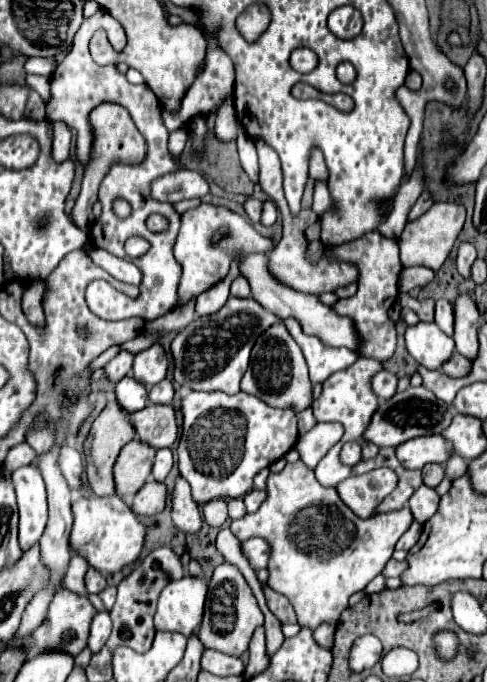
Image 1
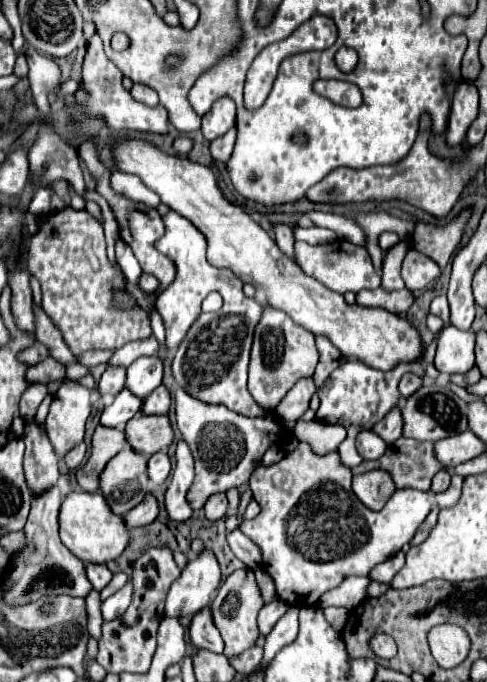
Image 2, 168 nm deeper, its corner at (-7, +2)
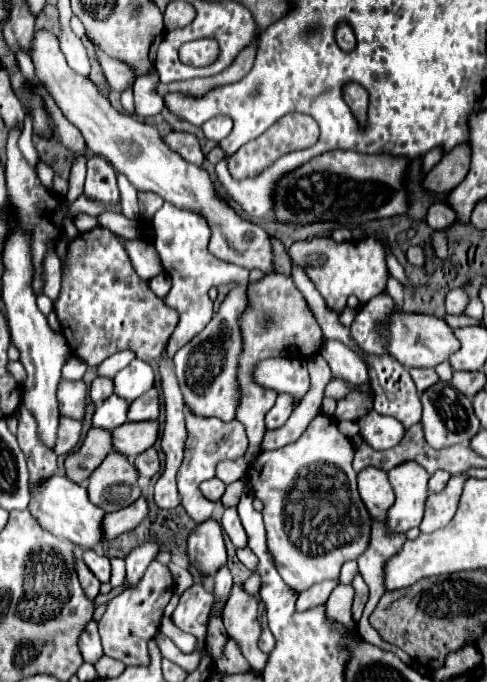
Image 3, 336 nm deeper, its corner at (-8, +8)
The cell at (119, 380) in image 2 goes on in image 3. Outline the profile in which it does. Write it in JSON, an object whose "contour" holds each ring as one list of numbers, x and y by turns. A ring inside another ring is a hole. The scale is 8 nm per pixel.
{"contour":[[94,378,94,382,90,384,90,398,94,404,100,404,104,402,108,396,112,396,112,390,114,390,114,384,110,378]]}

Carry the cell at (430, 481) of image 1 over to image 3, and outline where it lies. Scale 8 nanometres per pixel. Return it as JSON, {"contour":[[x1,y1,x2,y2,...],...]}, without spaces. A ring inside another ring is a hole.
{"contour":[[442,470,434,472,434,474,430,476,430,482,428,482,430,492,442,492,442,488,446,486,446,480,448,480,448,478,450,478,448,472,442,472]]}

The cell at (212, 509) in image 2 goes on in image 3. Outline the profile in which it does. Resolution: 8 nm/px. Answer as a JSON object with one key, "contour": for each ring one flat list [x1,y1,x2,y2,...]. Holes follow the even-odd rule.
{"contour":[[210,478,210,480,200,484,200,492,204,494,204,498,208,498,212,502,218,502,222,498,224,488,226,488,226,484,222,480,218,480,218,478]]}

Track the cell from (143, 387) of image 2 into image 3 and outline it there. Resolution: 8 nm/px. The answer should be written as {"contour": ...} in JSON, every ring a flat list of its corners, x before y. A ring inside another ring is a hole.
{"contour":[[132,360,126,368,122,368,114,376,114,394,124,398,126,402,136,400,144,392,148,392,154,384,154,370,150,368,148,362,142,360]]}

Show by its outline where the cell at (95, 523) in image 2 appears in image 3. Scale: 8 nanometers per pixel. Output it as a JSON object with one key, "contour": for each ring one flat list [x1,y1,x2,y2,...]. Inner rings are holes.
{"contour":[[50,476,50,478,38,482,34,488,30,488,28,510,44,530,52,532,54,536,72,540,76,546,96,548,102,542,104,512,98,506,90,504,84,486,70,482,66,476]]}

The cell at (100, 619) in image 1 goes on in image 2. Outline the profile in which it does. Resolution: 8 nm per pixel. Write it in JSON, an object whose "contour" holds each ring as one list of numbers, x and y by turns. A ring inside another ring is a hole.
{"contour":[[127,582,117,594,113,594,111,598,107,598,103,604,101,604,101,612,103,612,103,620,105,622,111,622,113,618,121,616,127,606,129,606,129,600,131,600,131,582]]}

